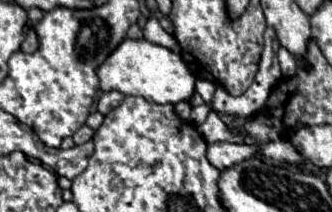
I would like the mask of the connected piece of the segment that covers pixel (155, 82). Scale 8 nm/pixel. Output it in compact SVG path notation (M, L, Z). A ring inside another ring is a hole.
M124 39L96 69L100 77L102 91L120 91L124 95L140 95L154 103L172 103L188 101L194 93L196 77L190 73L180 55L168 51L166 47L154 45L146 39Z

